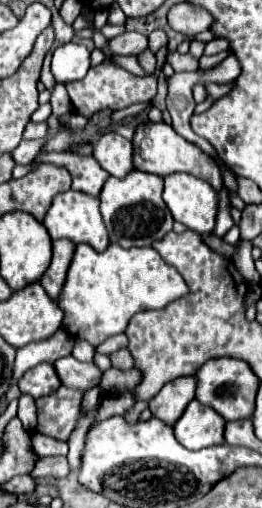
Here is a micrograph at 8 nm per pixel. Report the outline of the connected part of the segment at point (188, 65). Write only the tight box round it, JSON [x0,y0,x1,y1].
[166,50,198,72]

